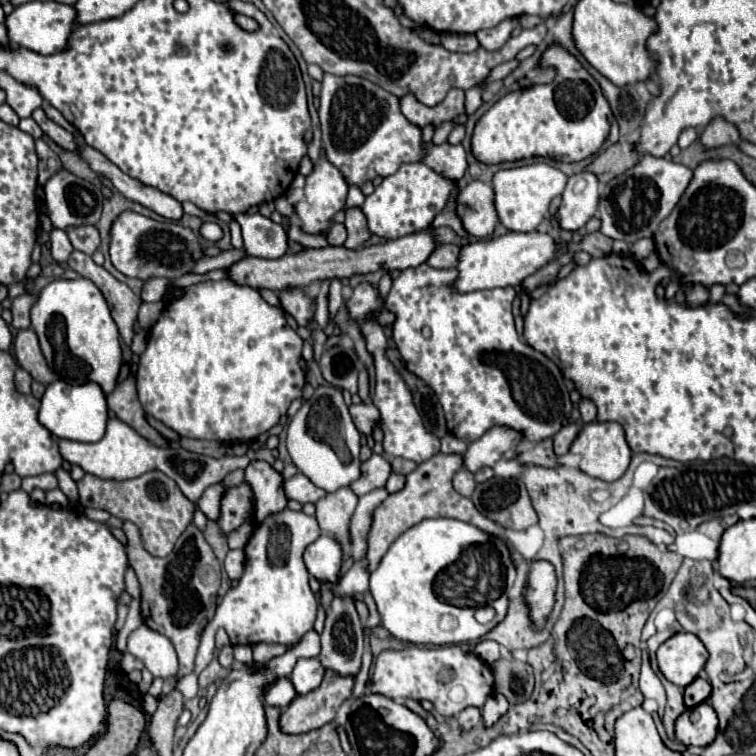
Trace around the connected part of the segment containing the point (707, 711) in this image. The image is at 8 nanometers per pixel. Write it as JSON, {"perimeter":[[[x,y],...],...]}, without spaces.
{"perimeter":[[[701,702],[699,706],[687,708],[675,722],[677,740],[691,746],[707,746],[717,736],[717,714],[711,704]]]}

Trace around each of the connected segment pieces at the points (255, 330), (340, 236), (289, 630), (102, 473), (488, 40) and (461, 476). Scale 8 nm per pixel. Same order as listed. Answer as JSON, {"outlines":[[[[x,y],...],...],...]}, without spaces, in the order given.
{"outlines":[[[[231,280],[201,282],[185,288],[185,294],[167,304],[149,334],[147,350],[137,372],[137,392],[147,414],[187,438],[249,442],[271,430],[289,404],[303,396],[305,376],[301,368],[303,340],[287,326],[281,308],[263,300],[259,290],[237,286]]],[[[333,224],[331,230],[327,232],[327,242],[331,246],[343,246],[345,238],[347,238],[347,232],[345,232],[345,226],[343,224]]],[[[283,510],[283,514],[275,514],[265,518],[261,526],[253,532],[245,546],[245,572],[239,580],[239,586],[231,588],[223,600],[219,602],[213,620],[207,624],[196,655],[195,670],[191,676],[183,676],[175,680],[175,688],[185,698],[195,698],[199,691],[199,674],[212,660],[210,637],[213,630],[225,628],[231,644],[297,644],[309,630],[313,630],[313,622],[317,618],[317,600],[309,588],[309,572],[303,564],[305,548],[321,536],[321,528],[315,516],[307,516],[305,512]]],[[[111,418],[107,422],[107,432],[99,442],[87,444],[87,442],[59,440],[59,450],[67,462],[77,464],[87,474],[93,474],[103,480],[131,480],[145,472],[159,470],[165,476],[169,476],[181,488],[185,498],[189,498],[193,504],[197,504],[197,500],[201,498],[201,494],[207,486],[221,484],[229,472],[233,472],[237,468],[245,468],[247,462],[251,460],[247,454],[245,456],[225,456],[225,458],[215,460],[215,458],[209,458],[203,454],[189,452],[181,446],[161,448],[161,446],[151,444],[147,438],[143,438],[137,430],[133,430],[129,424],[121,422],[119,418]]],[[[509,18],[507,22],[501,22],[499,26],[495,26],[495,28],[491,28],[491,30],[479,30],[479,34],[475,34],[475,36],[477,36],[479,44],[481,44],[485,50],[497,52],[497,50],[501,50],[503,44],[509,40],[511,30],[513,30],[517,24],[519,24],[519,18]]],[[[461,468],[455,474],[455,478],[453,478],[453,486],[455,486],[455,490],[461,496],[471,496],[473,490],[475,490],[475,486],[477,486],[477,482],[475,482],[475,476],[467,468]]]]}

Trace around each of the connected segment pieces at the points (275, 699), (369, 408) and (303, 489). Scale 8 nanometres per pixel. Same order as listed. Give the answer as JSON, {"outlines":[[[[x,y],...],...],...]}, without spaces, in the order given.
{"outlines":[[[[281,676],[281,678],[277,678],[277,680],[269,682],[269,684],[265,684],[265,688],[263,688],[263,698],[265,698],[265,702],[267,702],[269,706],[275,706],[275,708],[287,706],[295,696],[297,696],[295,686],[293,686],[293,682],[291,682],[289,678],[285,678],[285,676]]],[[[351,404],[349,412],[353,418],[353,424],[363,434],[371,434],[380,420],[379,410],[373,404]]],[[[297,472],[293,478],[283,480],[283,490],[289,500],[297,500],[301,504],[307,504],[307,502],[315,504],[319,498],[327,494],[325,490],[319,490],[315,484],[311,484],[311,480],[301,472]]]]}

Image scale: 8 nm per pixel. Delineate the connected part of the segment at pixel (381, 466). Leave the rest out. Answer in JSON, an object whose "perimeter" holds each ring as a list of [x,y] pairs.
{"perimeter":[[[373,454],[369,460],[361,464],[361,476],[355,482],[351,482],[351,490],[357,496],[363,496],[379,486],[385,486],[389,474],[391,474],[391,464],[387,462],[387,458],[381,454]]]}

